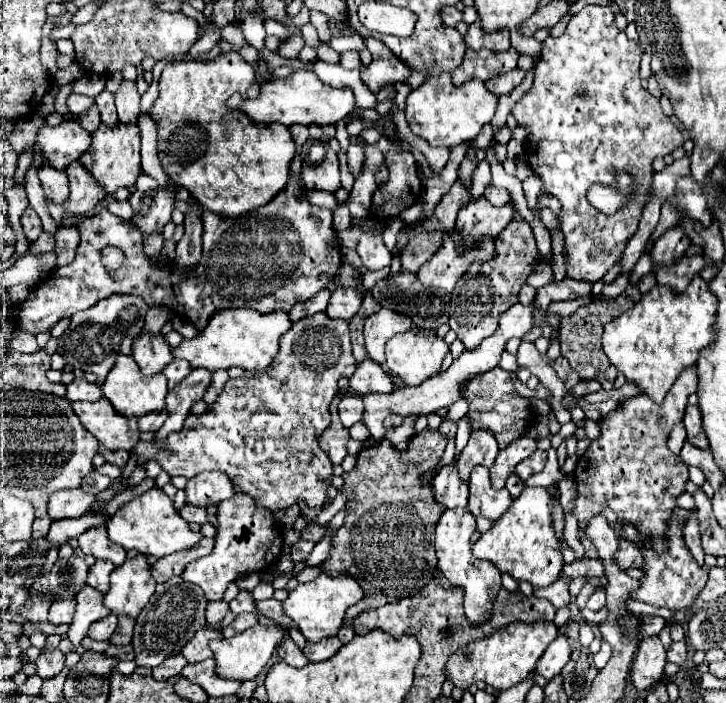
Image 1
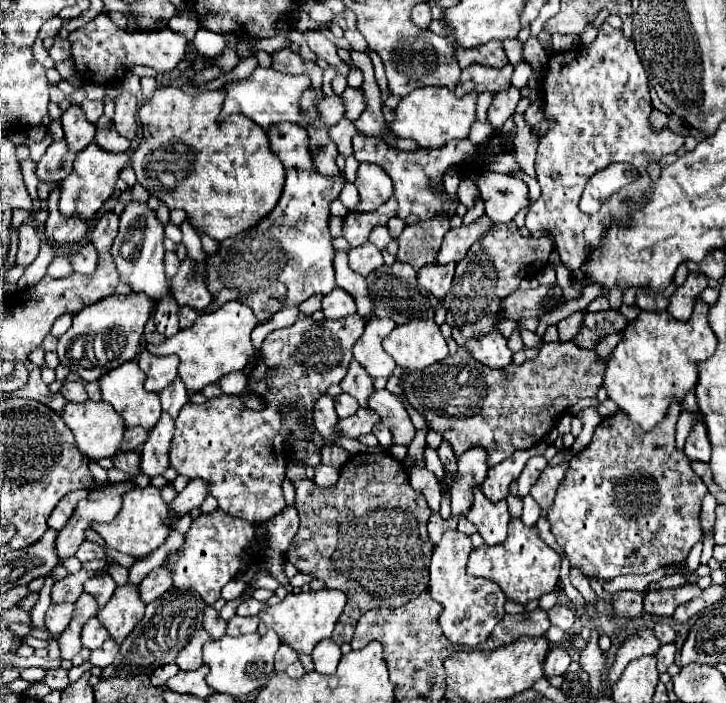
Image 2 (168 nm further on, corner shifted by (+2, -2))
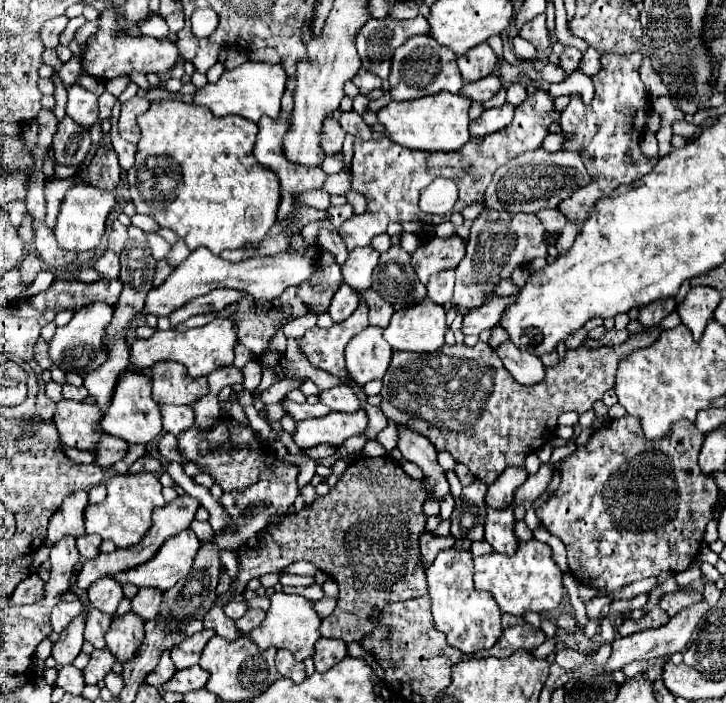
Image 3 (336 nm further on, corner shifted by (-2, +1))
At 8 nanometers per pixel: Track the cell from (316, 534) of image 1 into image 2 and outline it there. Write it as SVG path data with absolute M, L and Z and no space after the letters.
M360 453L352 455L340 469L340 479L334 487L322 489L306 479L302 461L292 461L286 475L296 489L296 509L300 513L300 529L292 539L286 561L300 573L310 573L326 583L328 589L346 593L346 609L338 617L332 641L338 645L350 643L360 615L376 607L402 607L428 589L428 565L432 543L426 533L426 523L432 515L422 493L414 491L408 481L408 471L388 453Z

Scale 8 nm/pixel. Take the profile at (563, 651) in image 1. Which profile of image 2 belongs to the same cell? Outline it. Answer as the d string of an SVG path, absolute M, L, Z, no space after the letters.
M552 647L546 655L546 661L544 661L544 673L546 677L552 677L552 675L564 675L564 671L568 669L570 665L570 655L566 649L562 647Z

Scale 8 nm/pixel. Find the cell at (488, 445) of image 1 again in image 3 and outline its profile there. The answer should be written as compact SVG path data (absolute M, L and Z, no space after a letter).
M476 478L470 486L462 488L452 512L452 536L468 540L484 540L486 518L486 484Z

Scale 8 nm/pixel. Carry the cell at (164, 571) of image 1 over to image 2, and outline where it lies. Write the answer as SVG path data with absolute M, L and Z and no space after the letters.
M154 569L138 587L138 593L140 593L140 599L142 603L152 603L154 599L158 599L162 593L166 593L168 589L172 587L172 579L170 579L170 573L166 569Z

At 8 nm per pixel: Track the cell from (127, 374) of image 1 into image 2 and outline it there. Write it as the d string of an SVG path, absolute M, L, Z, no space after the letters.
M126 361L126 363L118 365L116 369L108 371L106 375L102 375L100 381L98 381L100 393L102 393L102 401L106 401L108 405L114 407L114 411L124 419L124 427L126 429L142 427L146 431L152 431L154 425L158 423L160 415L162 415L158 393L148 393L144 389L144 381L146 381L146 375L142 373L142 369L138 367L136 361Z

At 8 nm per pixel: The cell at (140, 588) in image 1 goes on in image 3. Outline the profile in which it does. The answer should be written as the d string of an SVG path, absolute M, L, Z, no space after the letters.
M126 612L112 618L112 624L106 632L106 648L116 656L118 662L124 662L126 658L132 658L134 650L138 650L142 638L144 620L134 612Z

